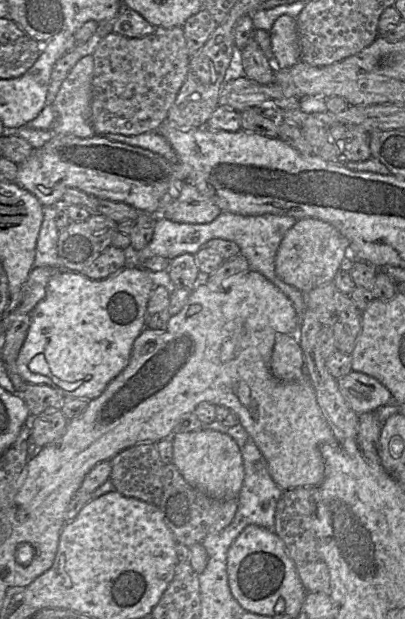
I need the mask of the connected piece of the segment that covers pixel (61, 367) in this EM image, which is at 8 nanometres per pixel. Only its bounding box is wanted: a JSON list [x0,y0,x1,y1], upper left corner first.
[16,266,156,398]

